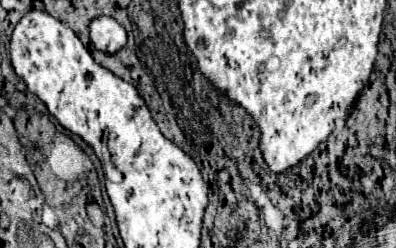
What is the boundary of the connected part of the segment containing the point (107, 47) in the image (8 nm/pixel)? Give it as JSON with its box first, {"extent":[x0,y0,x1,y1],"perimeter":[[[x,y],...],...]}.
{"extent":[90,17,126,53],"perimeter":[[[96,17],[90,23],[90,41],[104,53],[116,53],[126,45],[126,31],[114,17]]]}

